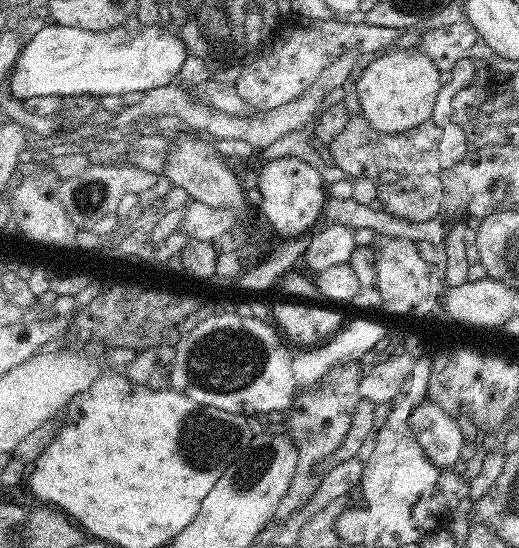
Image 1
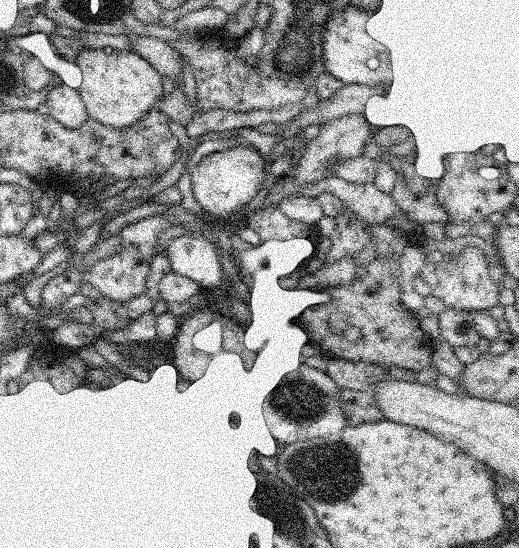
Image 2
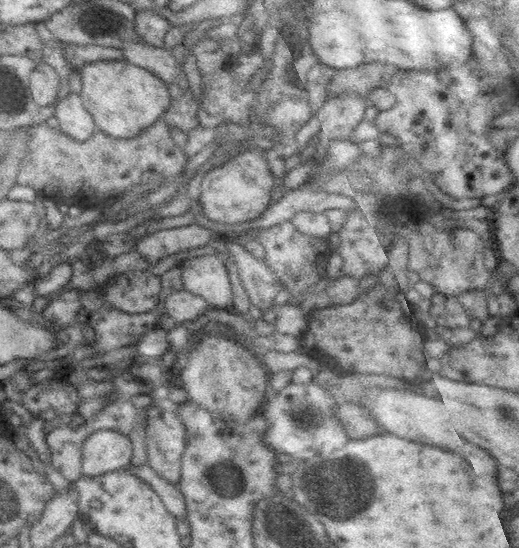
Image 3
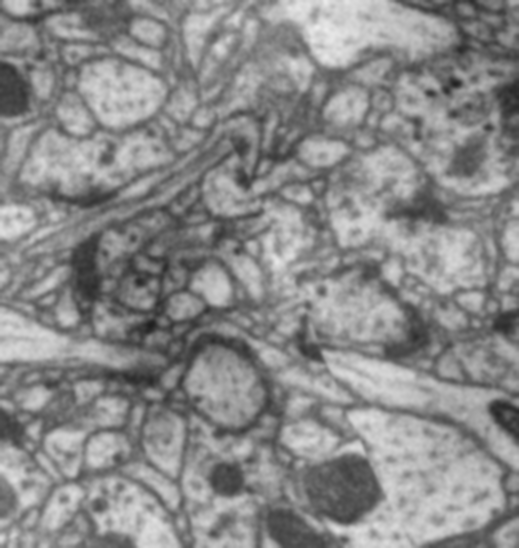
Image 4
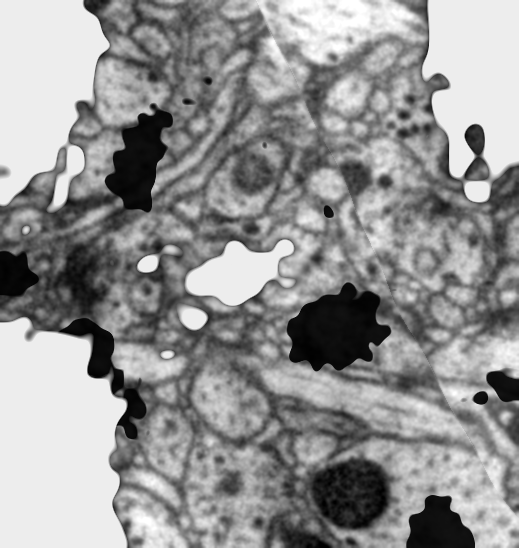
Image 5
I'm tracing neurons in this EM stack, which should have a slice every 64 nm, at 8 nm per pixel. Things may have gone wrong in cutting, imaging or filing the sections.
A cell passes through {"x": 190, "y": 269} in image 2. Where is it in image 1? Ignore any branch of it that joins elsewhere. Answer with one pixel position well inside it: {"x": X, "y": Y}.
{"x": 333, "y": 244}

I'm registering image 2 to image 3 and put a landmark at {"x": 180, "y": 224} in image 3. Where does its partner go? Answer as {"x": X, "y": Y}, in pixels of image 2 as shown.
{"x": 172, "y": 209}

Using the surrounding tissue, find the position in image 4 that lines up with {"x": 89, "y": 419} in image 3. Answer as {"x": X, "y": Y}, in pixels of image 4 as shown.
{"x": 88, "y": 418}

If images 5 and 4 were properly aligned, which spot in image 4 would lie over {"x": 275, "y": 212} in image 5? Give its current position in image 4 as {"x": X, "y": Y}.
{"x": 258, "y": 181}

